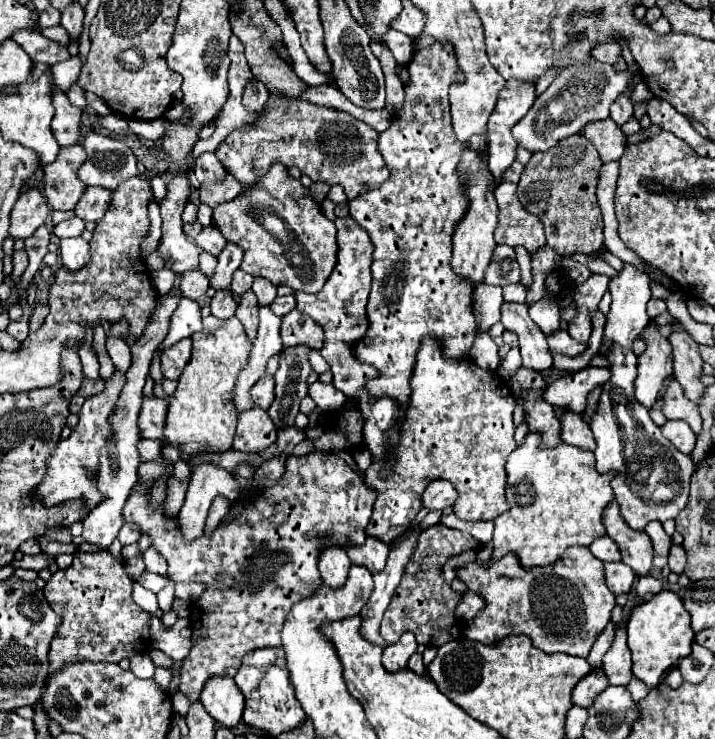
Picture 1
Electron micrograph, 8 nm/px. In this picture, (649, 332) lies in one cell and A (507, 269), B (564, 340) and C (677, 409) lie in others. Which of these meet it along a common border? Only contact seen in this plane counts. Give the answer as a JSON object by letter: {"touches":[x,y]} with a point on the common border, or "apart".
{"A":"apart","B":"apart","C":{"touches":[663,388]}}

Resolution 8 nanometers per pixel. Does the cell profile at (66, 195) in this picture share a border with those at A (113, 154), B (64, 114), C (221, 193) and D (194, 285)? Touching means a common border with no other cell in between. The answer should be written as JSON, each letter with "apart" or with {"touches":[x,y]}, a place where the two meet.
{"A":{"touches":[81,165]},"B":{"touches":[70,145]},"C":"apart","D":"apart"}

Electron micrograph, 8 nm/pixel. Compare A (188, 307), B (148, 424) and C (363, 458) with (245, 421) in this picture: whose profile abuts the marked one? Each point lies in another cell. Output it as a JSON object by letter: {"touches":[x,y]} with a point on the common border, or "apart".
{"A":"apart","B":"apart","C":"apart"}

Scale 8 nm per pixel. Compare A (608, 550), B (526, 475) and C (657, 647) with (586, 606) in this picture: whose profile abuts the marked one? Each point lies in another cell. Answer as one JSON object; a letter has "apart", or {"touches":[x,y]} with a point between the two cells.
{"A":{"touches":[595,556]},"B":{"touches":[538,565]},"C":"apart"}

